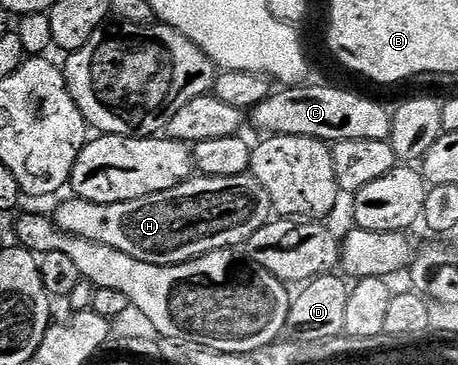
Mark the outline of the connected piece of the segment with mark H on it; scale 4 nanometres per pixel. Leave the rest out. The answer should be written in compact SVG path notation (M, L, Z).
M252 173L214 178L193 176L188 182L180 182L178 186L167 192L155 192L151 196L143 196L139 200L127 200L119 204L95 204L76 196L70 199L70 202L63 203L58 208L57 214L55 213L55 225L62 232L74 234L83 240L95 240L111 248L119 248L119 252L127 256L135 256L135 260L143 260L147 264L156 266L174 266L180 262L189 262L212 250L240 247L271 218L267 192L263 184L259 184L259 180L253 178Z

